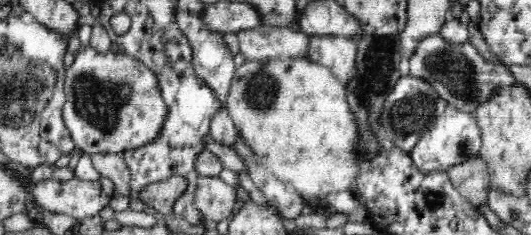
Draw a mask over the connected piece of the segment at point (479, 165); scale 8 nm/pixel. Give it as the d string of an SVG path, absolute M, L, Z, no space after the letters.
M480 156L451 167L446 172L453 186L471 206L487 204L491 187L490 172L487 163Z

